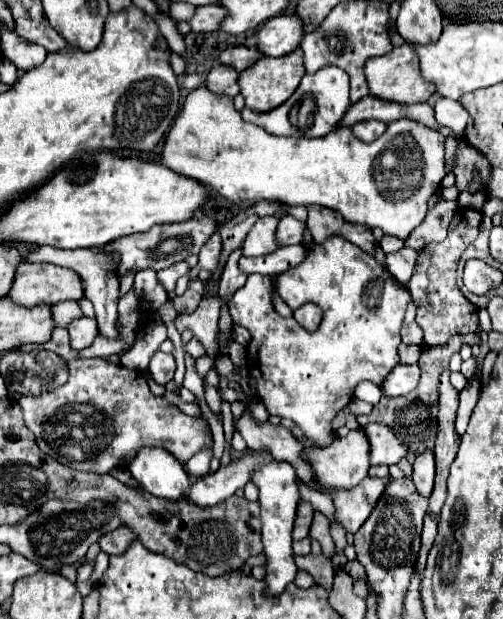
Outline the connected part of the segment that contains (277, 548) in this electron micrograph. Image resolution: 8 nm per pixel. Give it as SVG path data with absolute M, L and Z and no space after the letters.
M265 462L259 466L259 470L253 472L251 482L259 490L259 506L261 506L261 524L263 524L263 546L267 556L267 594L281 594L287 584L295 580L297 566L293 562L293 550L291 550L291 532L293 522L297 514L297 504L301 500L299 496L299 478L295 468L289 462Z

